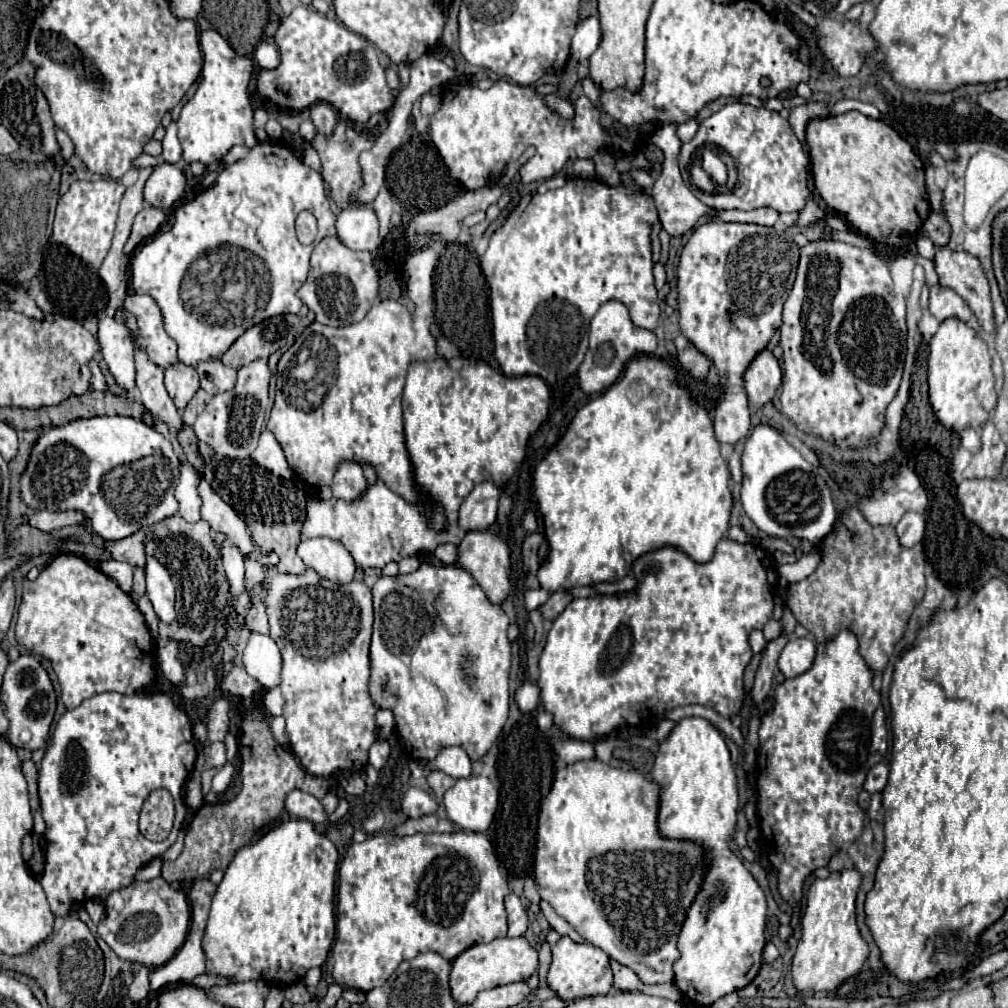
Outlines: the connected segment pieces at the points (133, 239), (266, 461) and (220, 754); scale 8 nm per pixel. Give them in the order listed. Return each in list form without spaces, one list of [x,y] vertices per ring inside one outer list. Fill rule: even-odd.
[[[146,205],[134,219],[134,225],[132,225],[132,233],[124,245],[124,253],[132,253],[146,237],[152,237],[160,223],[164,221],[164,211],[162,209],[156,209],[156,207],[150,207]]]
[[[264,431],[260,435],[258,447],[254,449],[254,453],[250,457],[262,469],[266,469],[266,471],[270,471],[270,473],[274,473],[278,477],[284,477],[284,479],[290,479],[292,477],[292,469],[286,463],[284,451],[282,451],[280,443],[276,441],[276,437],[270,431]]]
[[[214,741],[208,745],[198,745],[198,761],[196,761],[196,769],[204,771],[204,769],[220,769],[226,763],[226,749],[222,741]]]

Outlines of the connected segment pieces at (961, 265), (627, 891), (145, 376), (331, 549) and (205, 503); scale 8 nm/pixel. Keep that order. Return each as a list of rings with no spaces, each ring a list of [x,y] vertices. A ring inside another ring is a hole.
[[[936,247],[936,273],[940,277],[940,283],[944,287],[950,287],[956,291],[972,309],[976,321],[986,333],[996,333],[996,323],[994,323],[994,311],[992,311],[992,299],[990,299],[990,285],[988,279],[982,271],[980,259],[974,259],[974,255],[966,251],[952,251],[950,247]]]
[[[588,759],[588,761],[578,761],[572,765],[564,765],[556,771],[554,783],[550,793],[544,797],[542,805],[540,805],[540,815],[538,815],[538,831],[536,831],[536,855],[534,855],[534,881],[536,881],[536,889],[540,893],[540,897],[544,901],[548,901],[552,905],[552,909],[564,917],[574,931],[578,931],[586,943],[600,947],[604,953],[608,953],[610,959],[616,959],[618,963],[630,967],[644,985],[662,985],[662,983],[670,983],[674,979],[674,971],[672,965],[678,959],[678,949],[676,949],[676,941],[678,941],[678,933],[682,927],[682,921],[686,917],[688,907],[692,905],[696,893],[700,891],[700,883],[706,871],[706,861],[704,861],[704,851],[690,841],[670,841],[664,839],[658,833],[658,795],[660,795],[660,787],[656,783],[652,783],[650,779],[642,777],[638,771],[624,771],[624,769],[616,769],[608,763],[602,763],[598,759]]]
[[[136,349],[136,387],[142,405],[162,423],[168,425],[170,435],[182,427],[182,415],[172,403],[164,387],[164,371],[154,365],[142,349]]]
[[[304,539],[298,545],[298,555],[306,567],[312,567],[332,583],[354,581],[356,563],[350,551],[346,551],[346,547],[334,539]]]
[[[196,473],[196,475],[200,479],[198,491],[200,491],[200,499],[202,499],[202,507],[200,507],[202,519],[206,519],[214,531],[224,531],[228,535],[228,539],[242,553],[254,551],[252,537],[248,535],[238,513],[228,503],[224,503],[220,499],[220,495],[216,495],[216,491],[210,487],[210,483],[206,483],[206,479],[202,479],[202,473]]]

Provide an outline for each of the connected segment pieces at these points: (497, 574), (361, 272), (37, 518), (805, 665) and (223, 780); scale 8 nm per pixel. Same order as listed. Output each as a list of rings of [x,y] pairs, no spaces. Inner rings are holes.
[[[492,531],[466,533],[466,537],[458,545],[458,565],[462,565],[476,579],[476,583],[482,587],[490,603],[500,605],[502,601],[506,601],[510,593],[510,577],[508,577],[510,575],[510,553],[508,553],[508,545],[496,533]]]
[[[338,237],[322,239],[310,257],[310,273],[306,283],[298,289],[298,297],[310,311],[316,313],[316,321],[328,327],[344,327],[364,319],[368,309],[378,301],[378,271],[374,269],[374,257],[370,251],[352,251]]]
[[[38,511],[36,515],[26,517],[30,525],[42,529],[42,531],[54,531],[66,525],[80,525],[82,515],[78,511]]]
[[[790,637],[786,647],[780,653],[778,667],[784,677],[798,677],[800,673],[808,671],[814,663],[816,643],[808,637]]]
[[[226,763],[226,765],[216,773],[216,777],[214,777],[214,781],[212,781],[212,791],[206,795],[204,801],[206,801],[206,803],[208,803],[208,801],[210,801],[210,803],[216,803],[218,795],[226,791],[232,775],[234,775],[234,765],[232,765],[232,763]]]

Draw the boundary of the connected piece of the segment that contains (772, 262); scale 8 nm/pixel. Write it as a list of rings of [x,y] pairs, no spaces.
[[[712,219],[694,229],[680,253],[678,263],[678,315],[680,331],[702,355],[706,355],[720,375],[722,397],[714,409],[714,433],[720,443],[740,443],[750,435],[750,413],[748,395],[744,391],[746,367],[756,359],[760,351],[766,349],[768,341],[782,325],[782,305],[788,299],[796,267],[798,267],[798,245],[786,237],[784,231],[762,225],[742,225],[724,223]]]

